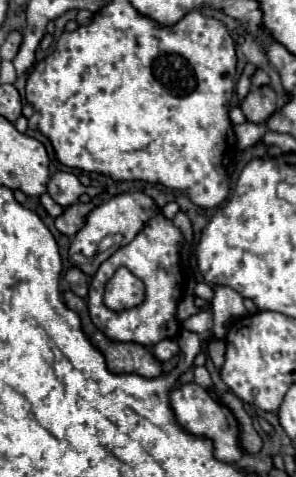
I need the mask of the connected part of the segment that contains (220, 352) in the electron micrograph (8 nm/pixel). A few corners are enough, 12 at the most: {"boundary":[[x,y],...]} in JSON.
{"boundary":[[211,337],[207,341],[209,357],[219,369],[225,355],[225,343]]}

